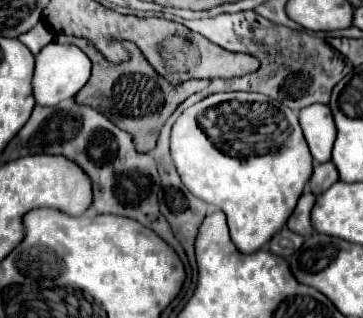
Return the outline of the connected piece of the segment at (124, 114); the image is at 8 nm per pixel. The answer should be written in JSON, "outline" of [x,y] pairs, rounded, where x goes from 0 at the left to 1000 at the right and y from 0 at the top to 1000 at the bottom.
{"outline":[[[353,129],[347,142],[353,160],[364,167],[364,186],[353,198],[309,204],[298,192],[253,192],[253,242],[242,248],[231,280],[209,299],[209,324],[242,330],[292,362],[314,393],[364,425],[380,481],[413,481],[419,462],[430,456],[430,425],[441,399],[479,355],[479,343],[529,292],[556,286],[573,267],[573,255],[523,248],[496,267],[474,267],[446,236],[430,230],[430,217],[402,192],[397,167],[375,154],[369,135]]]}

